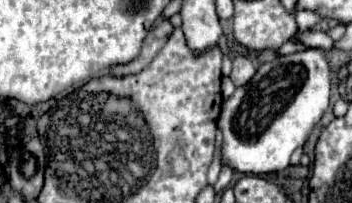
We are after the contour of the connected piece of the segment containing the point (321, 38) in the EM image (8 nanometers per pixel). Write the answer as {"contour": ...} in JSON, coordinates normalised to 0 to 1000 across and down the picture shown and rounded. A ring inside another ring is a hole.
{"contour":[[[872,153],[872,163],[849,172],[849,192],[872,232],[946,232],[946,192],[918,153]]]}

